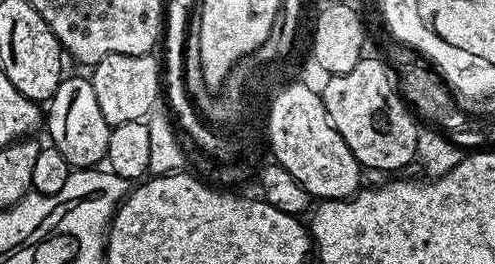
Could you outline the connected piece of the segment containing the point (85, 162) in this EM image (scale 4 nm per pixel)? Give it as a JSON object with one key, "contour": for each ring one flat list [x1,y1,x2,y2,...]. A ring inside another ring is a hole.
{"contour":[[62,78,55,89,53,98,47,103,47,127,51,146,59,149,63,157,73,169,93,169,106,162,107,141,110,125,99,110,99,101,95,101,95,89,88,78]]}

